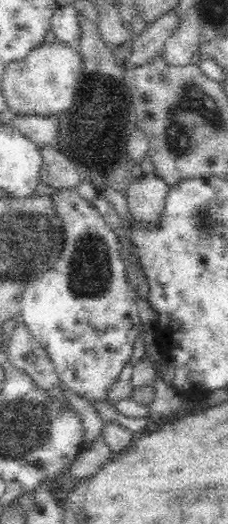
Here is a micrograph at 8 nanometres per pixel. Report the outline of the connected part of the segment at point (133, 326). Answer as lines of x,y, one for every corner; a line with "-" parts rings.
59,189
53,195
53,201
57,205
59,215
67,223
65,247
57,265
45,271
23,291
21,321
27,323
31,335
49,353
61,383
65,383
79,397
87,397
91,401
105,401
109,397
109,389
119,381
125,361
131,359
135,341
139,337
141,319
137,313
135,293
129,285
127,267
119,253
117,233
107,229
107,223
99,217
97,209
87,199
83,199
75,189

